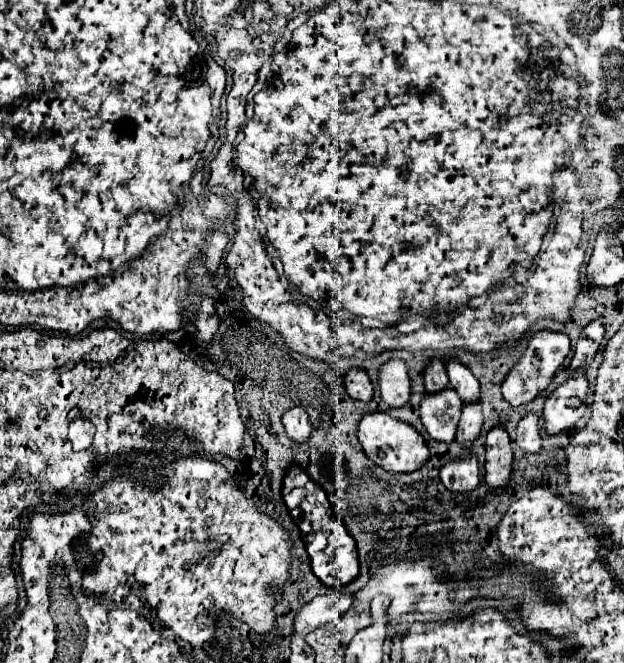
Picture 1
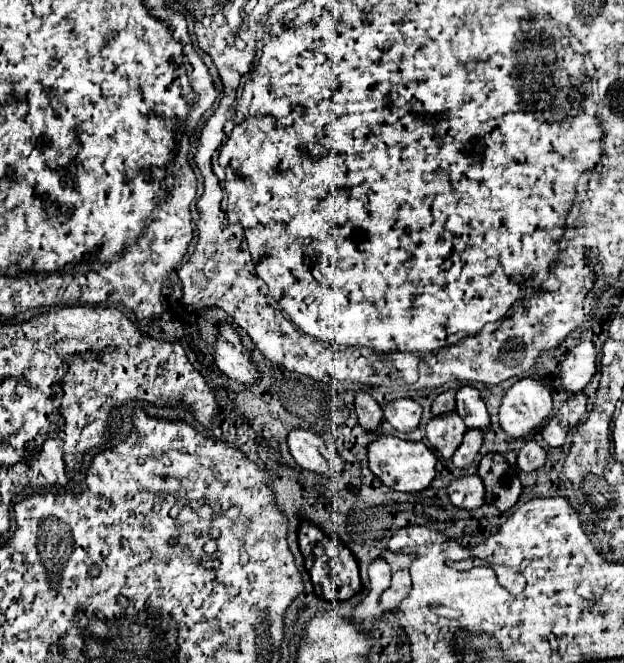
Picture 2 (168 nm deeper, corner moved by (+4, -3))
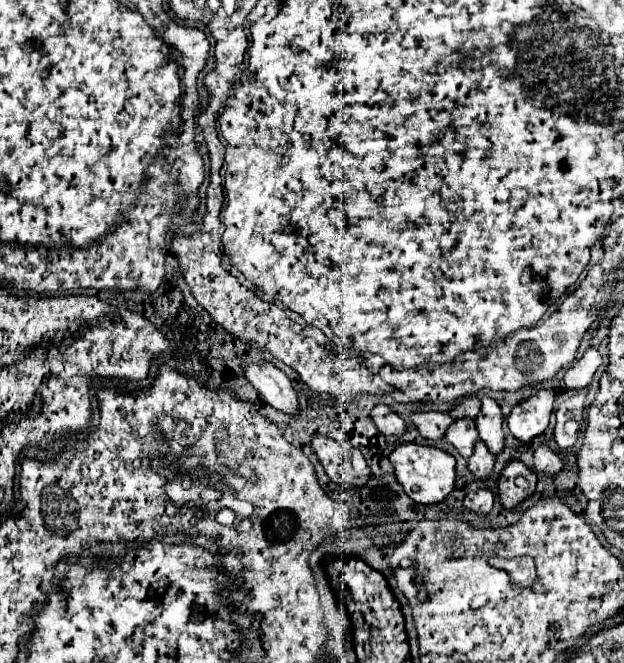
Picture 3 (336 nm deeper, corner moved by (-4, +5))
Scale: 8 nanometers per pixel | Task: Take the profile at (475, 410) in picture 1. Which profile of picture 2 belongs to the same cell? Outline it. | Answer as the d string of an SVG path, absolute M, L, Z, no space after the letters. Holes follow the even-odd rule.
M467 430L465 432L465 438L461 442L461 446L455 450L451 462L457 466L457 468L467 468L471 466L471 462L475 460L479 448L483 444L483 434L475 434L475 430Z

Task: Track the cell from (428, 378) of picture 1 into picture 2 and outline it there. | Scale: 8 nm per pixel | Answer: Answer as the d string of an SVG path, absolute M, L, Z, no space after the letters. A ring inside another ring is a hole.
M447 390L437 396L435 404L431 406L431 412L433 412L433 416L443 416L447 412L453 412L455 406L457 406L455 404L455 390Z

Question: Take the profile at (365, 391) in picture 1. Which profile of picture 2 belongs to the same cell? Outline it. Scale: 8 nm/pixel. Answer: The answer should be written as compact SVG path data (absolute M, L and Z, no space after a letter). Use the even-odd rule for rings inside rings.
M359 392L355 396L355 412L359 416L359 424L365 428L365 430L379 430L381 422L383 422L383 410L381 406L373 400L373 396L365 394L365 392Z

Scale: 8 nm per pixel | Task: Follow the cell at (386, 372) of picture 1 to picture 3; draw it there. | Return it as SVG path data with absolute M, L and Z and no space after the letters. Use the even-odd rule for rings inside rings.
M413 412L411 422L425 438L441 438L453 418L447 412Z

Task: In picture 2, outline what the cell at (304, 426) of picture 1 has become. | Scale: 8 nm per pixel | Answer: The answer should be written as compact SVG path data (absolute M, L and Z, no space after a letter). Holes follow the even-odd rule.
M293 430L289 432L289 452L291 456L295 458L295 462L305 468L305 470L311 470L315 474L321 474L321 476L327 476L331 480L339 478L341 470L343 470L343 460L339 458L339 454L331 452L323 438L309 432L309 430Z

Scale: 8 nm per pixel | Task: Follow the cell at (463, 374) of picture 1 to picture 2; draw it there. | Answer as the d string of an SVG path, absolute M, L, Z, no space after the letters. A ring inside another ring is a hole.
M465 386L457 390L457 414L465 420L467 428L477 428L481 432L487 432L491 426L485 402L481 400L479 390L475 388Z

